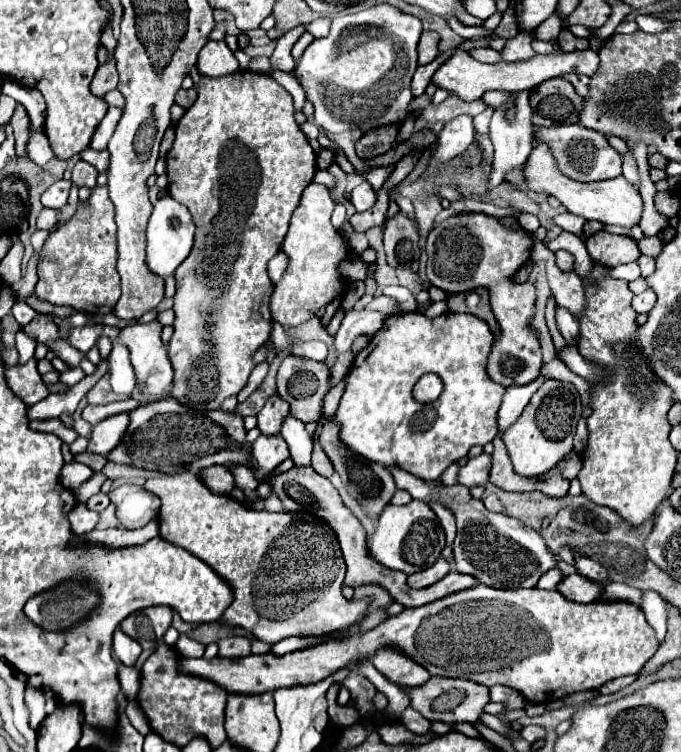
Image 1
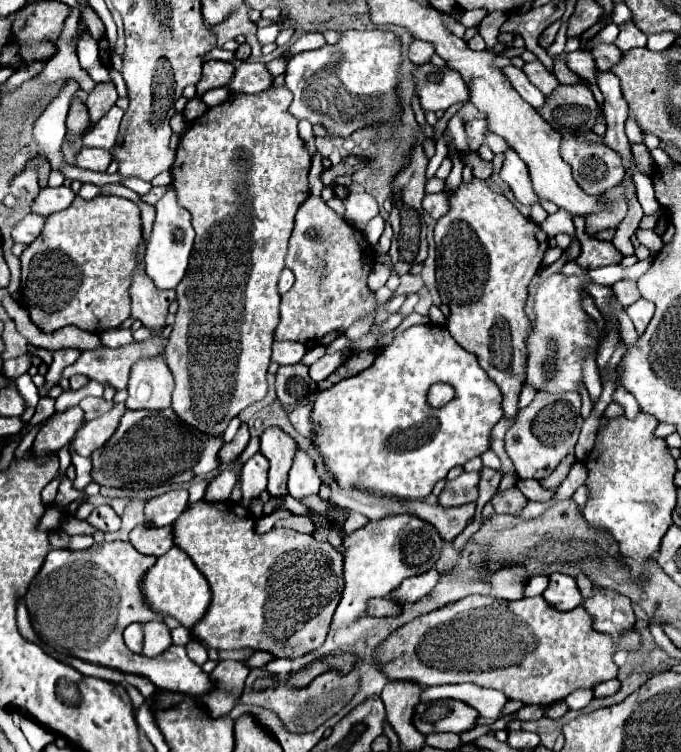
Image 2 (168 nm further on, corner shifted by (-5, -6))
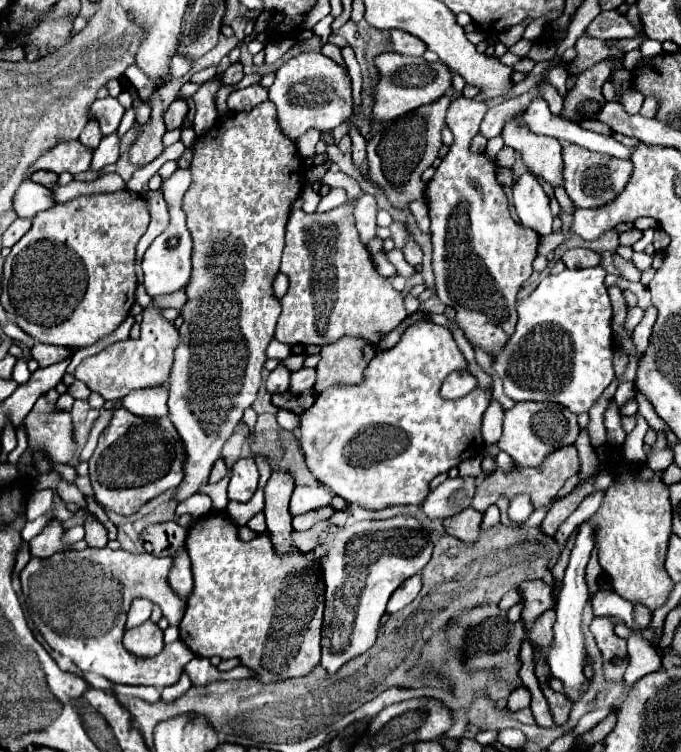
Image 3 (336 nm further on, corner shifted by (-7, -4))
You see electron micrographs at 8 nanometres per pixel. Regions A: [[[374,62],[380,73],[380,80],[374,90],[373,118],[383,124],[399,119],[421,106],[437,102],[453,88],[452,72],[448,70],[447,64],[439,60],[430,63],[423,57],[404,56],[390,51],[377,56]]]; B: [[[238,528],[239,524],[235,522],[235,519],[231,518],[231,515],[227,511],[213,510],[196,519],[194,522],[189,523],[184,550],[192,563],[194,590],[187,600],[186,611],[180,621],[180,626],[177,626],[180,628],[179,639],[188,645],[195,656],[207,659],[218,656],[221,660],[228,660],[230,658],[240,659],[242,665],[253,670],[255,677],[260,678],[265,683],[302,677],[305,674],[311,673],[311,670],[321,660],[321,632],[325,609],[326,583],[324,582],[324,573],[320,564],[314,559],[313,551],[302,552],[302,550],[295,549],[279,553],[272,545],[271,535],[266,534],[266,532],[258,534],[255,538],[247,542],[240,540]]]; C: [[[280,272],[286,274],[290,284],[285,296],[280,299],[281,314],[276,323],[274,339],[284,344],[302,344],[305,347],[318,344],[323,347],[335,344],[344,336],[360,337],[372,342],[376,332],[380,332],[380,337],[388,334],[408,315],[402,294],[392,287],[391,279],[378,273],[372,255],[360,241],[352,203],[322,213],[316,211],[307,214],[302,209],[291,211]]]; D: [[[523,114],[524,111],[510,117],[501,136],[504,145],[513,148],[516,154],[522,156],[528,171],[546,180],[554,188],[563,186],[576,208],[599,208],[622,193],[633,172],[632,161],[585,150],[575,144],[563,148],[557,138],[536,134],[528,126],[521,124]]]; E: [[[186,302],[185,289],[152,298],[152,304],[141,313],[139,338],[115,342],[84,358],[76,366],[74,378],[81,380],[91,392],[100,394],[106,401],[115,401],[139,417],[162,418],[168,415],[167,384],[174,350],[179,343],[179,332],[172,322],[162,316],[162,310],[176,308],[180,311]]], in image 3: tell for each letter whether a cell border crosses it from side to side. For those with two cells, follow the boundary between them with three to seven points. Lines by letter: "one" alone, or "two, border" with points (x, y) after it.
A: one
B: one
C: one
D: two, border (563, 148), (561, 150), (561, 157), (564, 186)
E: two, border (166, 385), (158, 384), (132, 389), (118, 402)

